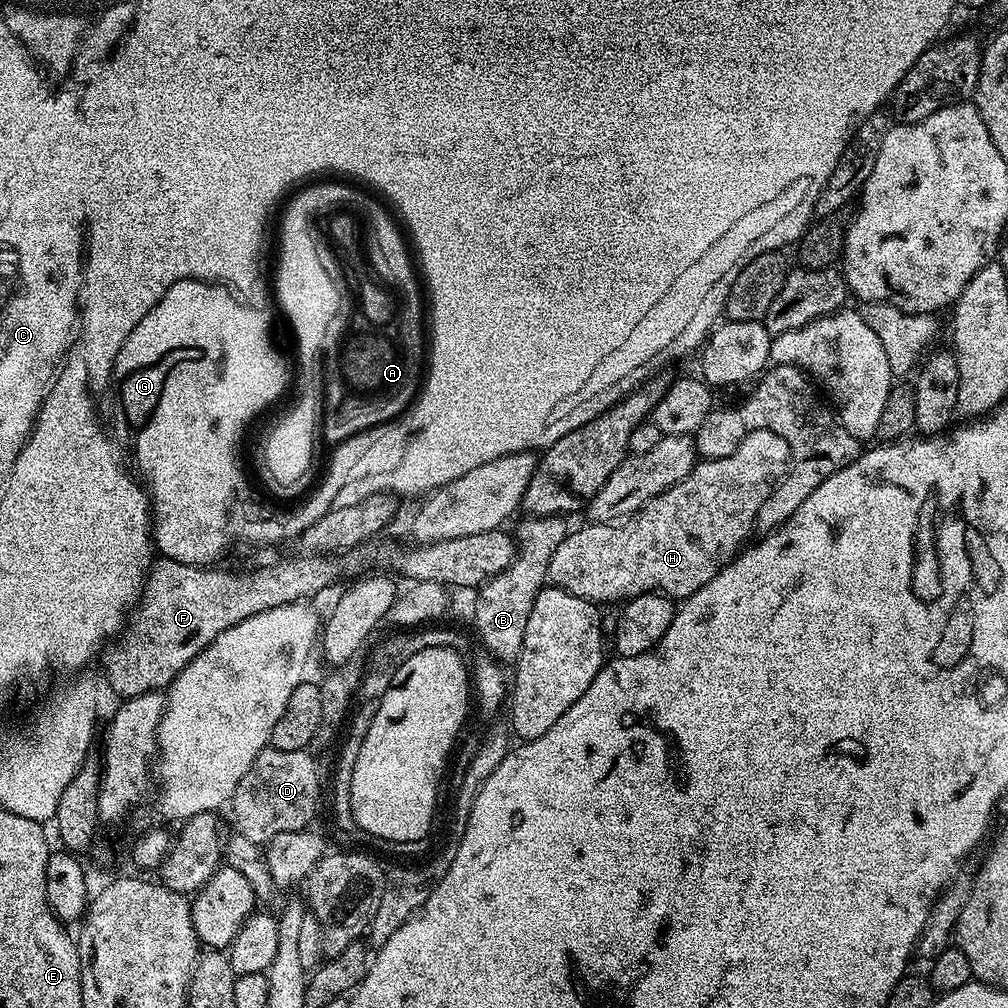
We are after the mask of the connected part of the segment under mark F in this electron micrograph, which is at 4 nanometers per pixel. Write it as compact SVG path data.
M299 554L293 560L284 560L281 564L268 564L265 568L256 568L253 572L244 572L235 576L232 572L223 572L220 566L197 566L183 564L177 560L153 559L148 575L144 578L144 591L138 601L140 613L130 620L132 629L113 646L111 652L105 651L104 676L108 684L120 695L120 698L141 696L147 692L160 692L167 689L172 680L186 665L198 655L208 644L222 634L222 630L230 630L230 626L238 626L246 618L254 614L262 614L262 610L274 610L274 606L286 606L307 601L308 596L316 596L323 588L328 588L344 572L341 557L336 554Z

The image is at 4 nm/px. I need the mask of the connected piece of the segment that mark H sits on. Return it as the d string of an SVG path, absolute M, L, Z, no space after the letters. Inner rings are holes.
M754 430L750 434L746 434L746 438L742 438L742 442L738 446L738 450L734 450L734 454L726 454L726 458L718 458L717 460L701 459L685 480L670 486L670 490L658 494L653 500L642 505L638 512L633 512L631 516L611 524L588 522L585 523L585 528L580 528L577 532L576 529L569 531L567 538L558 546L558 550L554 550L554 554L550 558L547 583L551 587L566 590L583 600L591 600L597 606L605 606L604 604L610 603L611 600L624 602L631 597L642 595L643 592L658 592L683 602L702 586L706 586L706 582L710 582L710 578L714 578L714 574L718 574L720 569L725 568L745 547L746 541L744 539L750 534L753 535L758 510L762 510L762 502L766 502L766 498L770 498L770 494L776 490L777 484L787 476L792 465L792 451L786 442L786 438L782 438L770 430Z

